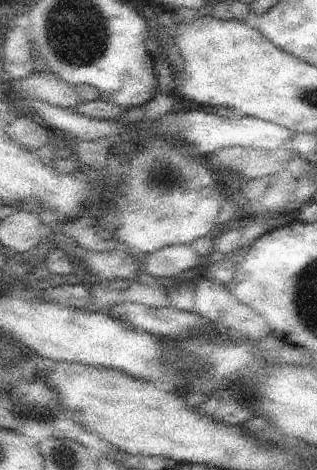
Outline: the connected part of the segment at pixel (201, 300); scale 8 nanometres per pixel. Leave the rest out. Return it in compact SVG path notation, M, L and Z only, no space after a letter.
M209 275L202 278L196 286L195 310L204 318L207 318L211 324L232 330L237 337L250 337L255 341L259 341L268 335L274 336L270 323L264 315L261 315L251 306L240 302L225 285Z

